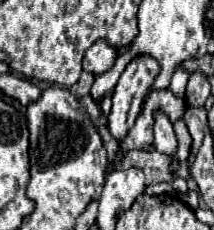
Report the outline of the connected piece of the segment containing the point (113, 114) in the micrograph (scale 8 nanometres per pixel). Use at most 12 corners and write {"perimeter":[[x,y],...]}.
{"perimeter":[[136,55],[112,89],[108,129],[122,143],[160,65]]}

